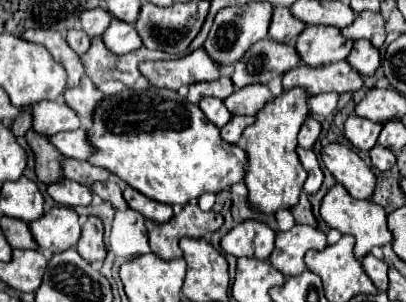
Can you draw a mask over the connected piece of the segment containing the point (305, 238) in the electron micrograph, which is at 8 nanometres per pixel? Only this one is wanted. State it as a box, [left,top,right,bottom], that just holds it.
[270,225,326,277]

